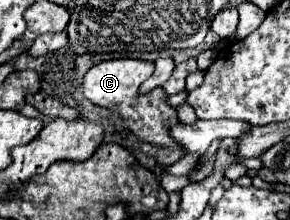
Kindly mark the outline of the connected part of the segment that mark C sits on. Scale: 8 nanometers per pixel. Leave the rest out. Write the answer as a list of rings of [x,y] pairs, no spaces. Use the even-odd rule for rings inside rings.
[[[114,59],[114,61],[102,61],[98,65],[94,65],[86,77],[84,77],[84,95],[98,107],[110,109],[114,113],[118,113],[124,121],[124,125],[130,129],[130,133],[134,137],[138,137],[140,141],[152,143],[152,145],[162,145],[166,149],[182,149],[182,145],[178,145],[172,135],[170,135],[170,127],[178,125],[178,115],[176,115],[176,107],[168,105],[166,99],[166,91],[162,87],[150,91],[150,93],[138,93],[138,81],[146,81],[150,75],[154,73],[154,63],[150,61],[138,61],[138,59]]]

